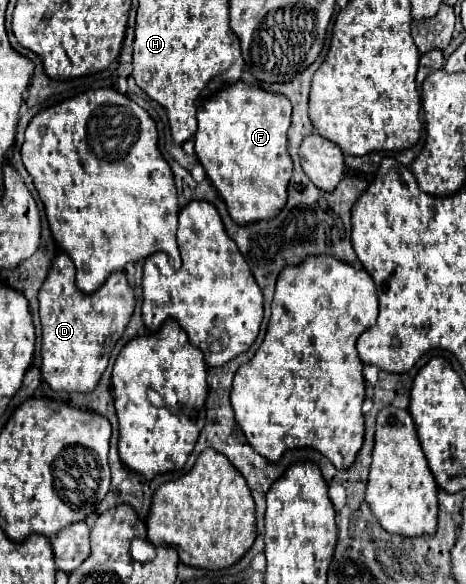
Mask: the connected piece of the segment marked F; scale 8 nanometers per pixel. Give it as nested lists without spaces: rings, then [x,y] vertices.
[[[237,81],[211,95],[197,113],[199,129],[195,133],[195,155],[203,165],[209,181],[217,187],[227,203],[229,215],[241,225],[269,219],[281,211],[287,201],[287,183],[291,179],[293,163],[287,153],[287,129],[291,125],[291,101],[279,93],[263,91],[257,85]]]

